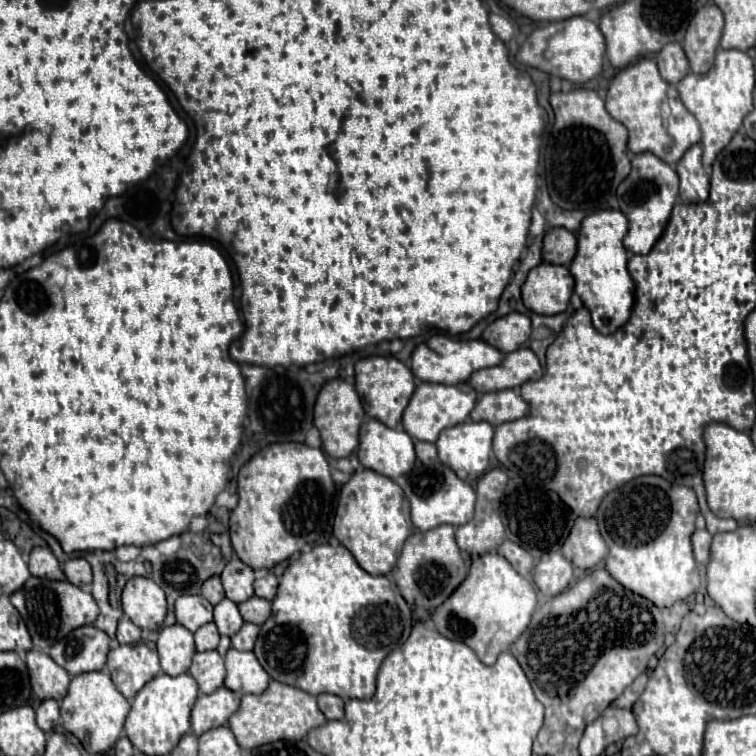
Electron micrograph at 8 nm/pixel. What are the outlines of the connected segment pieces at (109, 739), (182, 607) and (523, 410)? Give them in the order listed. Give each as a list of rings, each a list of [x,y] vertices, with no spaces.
[[[103,670],[85,672],[85,674],[75,676],[69,684],[67,696],[61,702],[63,728],[71,732],[73,736],[77,736],[89,754],[103,754],[109,748],[113,748],[113,744],[123,732],[123,724],[125,724],[129,710],[131,710],[131,704],[113,686],[109,674]]]
[[[181,596],[175,602],[175,618],[181,626],[195,632],[213,620],[213,606],[203,596]]]
[[[499,390],[499,392],[487,392],[479,396],[475,408],[471,410],[471,420],[485,420],[491,426],[499,426],[501,422],[517,420],[525,416],[529,410],[527,402],[515,390]]]

